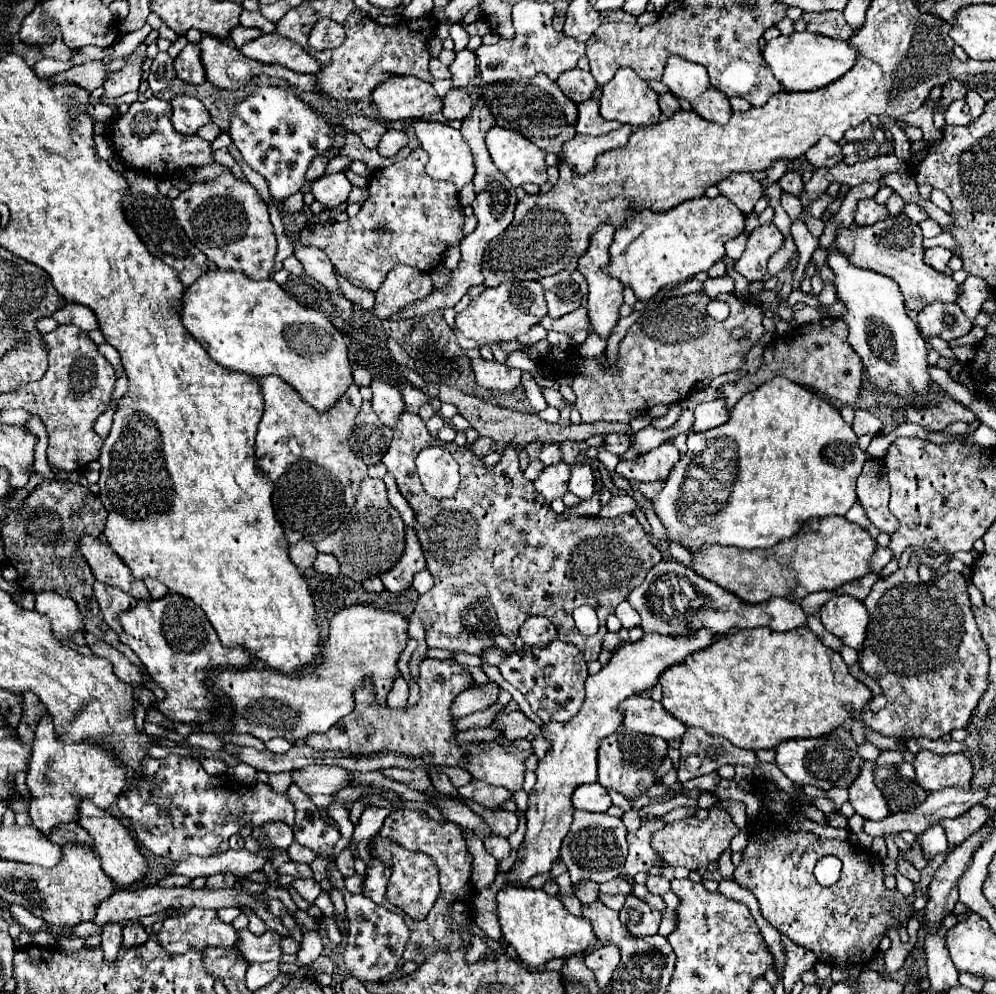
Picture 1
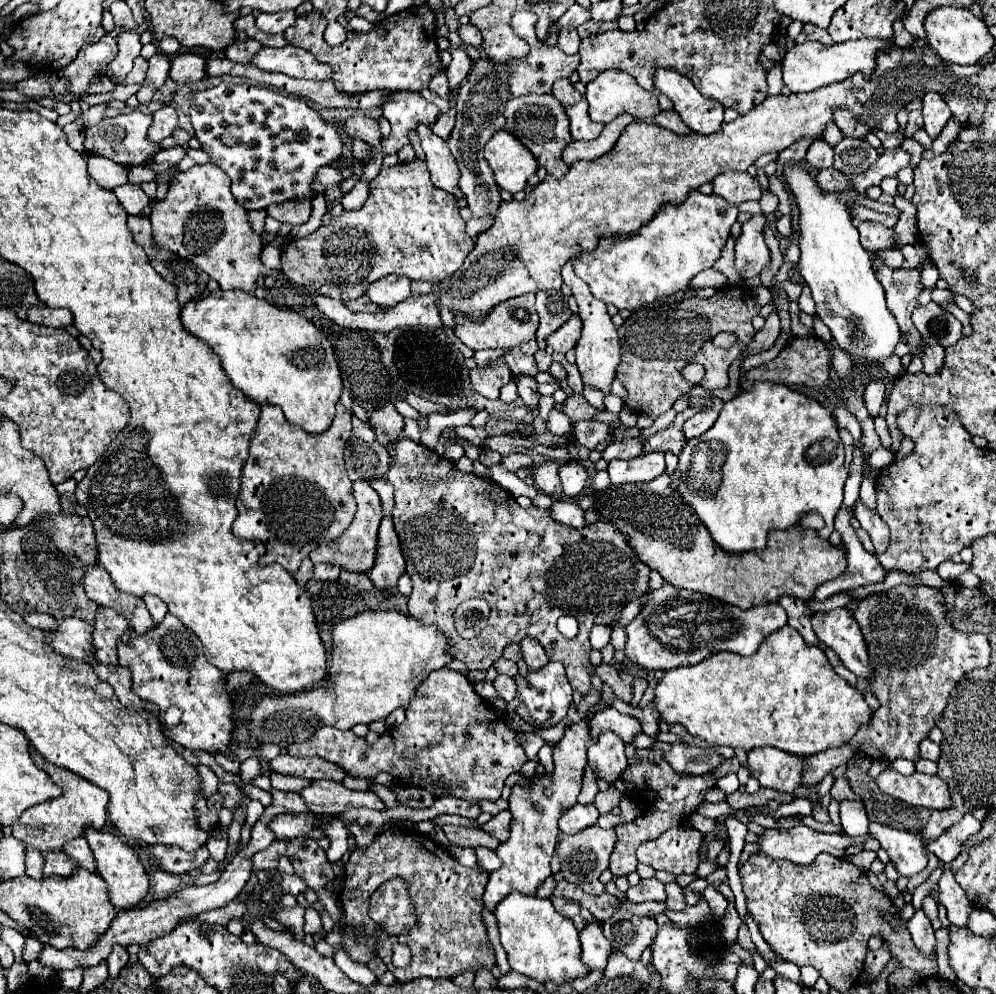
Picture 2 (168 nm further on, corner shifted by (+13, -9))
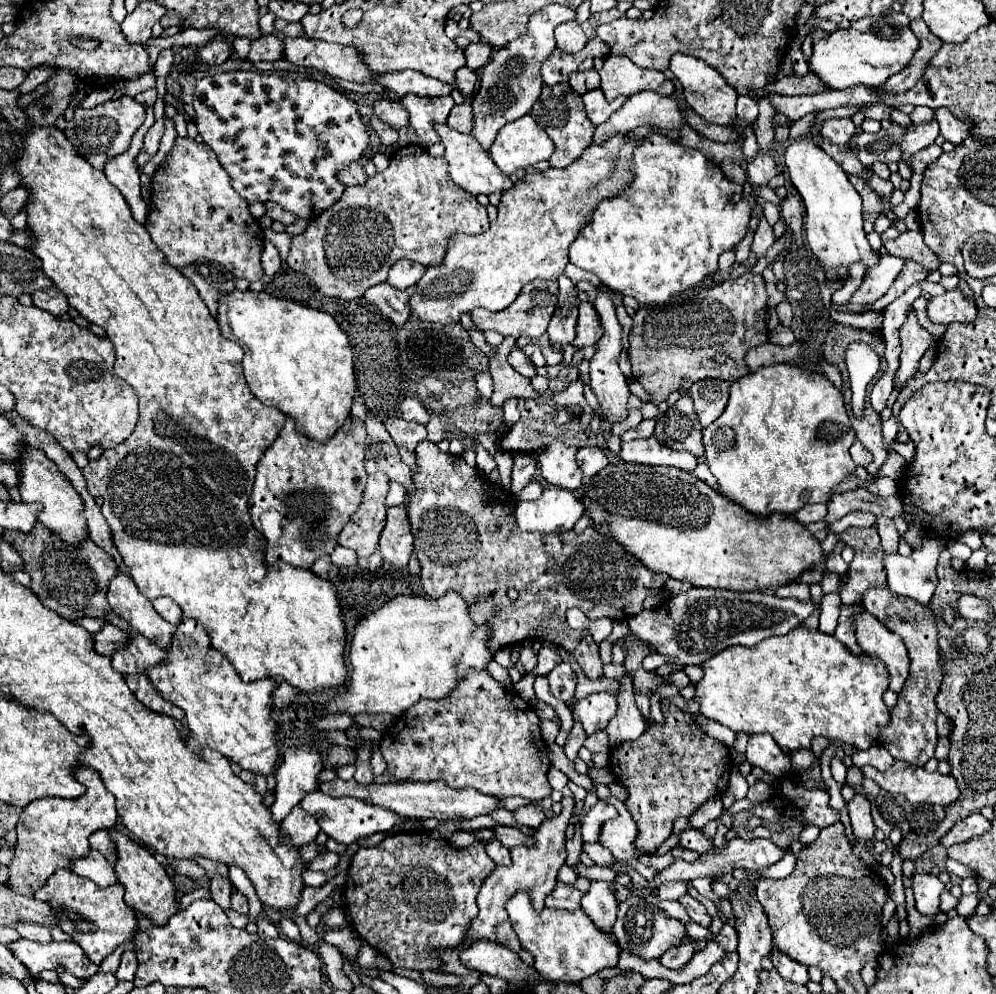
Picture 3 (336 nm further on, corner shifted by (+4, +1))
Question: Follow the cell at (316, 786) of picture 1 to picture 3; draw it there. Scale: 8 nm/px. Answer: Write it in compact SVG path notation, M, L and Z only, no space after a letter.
M334 778L330 782L318 784L318 790L328 796L352 796L366 804L388 808L404 818L410 820L424 820L424 818L436 818L436 820L452 820L452 818L476 818L482 814L488 814L498 808L498 798L480 794L478 790L452 790L446 782L396 782L396 784L368 784L362 786L356 780L342 780Z

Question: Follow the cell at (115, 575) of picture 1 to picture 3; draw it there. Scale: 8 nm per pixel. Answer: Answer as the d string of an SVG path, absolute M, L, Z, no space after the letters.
M118 572L110 580L108 604L120 618L124 618L130 624L134 632L144 634L160 648L168 648L168 642L172 640L176 626L160 618L152 602L140 594L140 590L128 574Z

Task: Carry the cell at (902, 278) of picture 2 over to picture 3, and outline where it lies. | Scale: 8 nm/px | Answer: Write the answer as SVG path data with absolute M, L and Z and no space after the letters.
M914 308L908 310L906 322L900 326L900 342L902 342L902 356L894 386L902 388L906 380L918 370L918 360L922 358L922 354L934 344L934 336L920 326Z

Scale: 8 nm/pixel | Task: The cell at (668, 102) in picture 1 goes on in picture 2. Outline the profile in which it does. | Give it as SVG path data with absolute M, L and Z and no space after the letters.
M663 110L663 112L659 112L659 114L657 114L657 118L655 118L655 122L657 122L659 126L667 128L667 130L673 130L675 134L681 134L681 136L691 134L691 128L683 124L681 116L679 116L675 110L669 110L669 112L667 112L667 110Z

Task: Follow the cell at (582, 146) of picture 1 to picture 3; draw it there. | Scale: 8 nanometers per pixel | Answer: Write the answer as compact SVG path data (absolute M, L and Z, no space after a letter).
M638 92L630 96L612 118L596 126L592 142L604 144L618 132L626 134L640 126L654 126L666 130L678 130L684 124L678 100L672 96L660 96L656 92Z

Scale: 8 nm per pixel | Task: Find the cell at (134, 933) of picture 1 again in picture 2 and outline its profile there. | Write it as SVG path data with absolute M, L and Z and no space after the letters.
M115 946L115 948L113 948L113 952L111 952L111 954L109 954L109 958L107 958L109 976L119 976L121 968L125 968L125 966L127 966L127 960L129 960L127 950L125 950L125 948L121 948L121 946Z

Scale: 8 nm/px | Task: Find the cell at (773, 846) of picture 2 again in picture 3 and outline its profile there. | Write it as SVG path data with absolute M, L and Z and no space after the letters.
M732 838L732 840L726 844L724 850L716 850L716 848L714 848L710 854L700 856L700 860L694 862L694 864L688 864L688 862L684 862L682 858L678 858L674 864L670 864L666 870L662 870L652 882L648 882L646 888L638 890L636 894L638 894L638 896L646 896L646 894L650 894L660 882L668 882L668 880L684 880L684 882L690 882L690 880L694 880L694 878L718 878L720 874L732 872L734 868L742 868L742 870L764 870L764 868L768 868L770 864L778 862L780 858L784 858L786 852L788 852L786 848L780 848L780 846L776 846L774 842L770 842L770 840L766 840L766 838L754 838L754 840Z

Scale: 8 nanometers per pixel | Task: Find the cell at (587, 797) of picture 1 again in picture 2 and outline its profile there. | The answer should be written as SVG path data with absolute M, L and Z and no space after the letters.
M575 804L571 806L559 820L559 828L561 832L565 834L575 834L583 828L589 828L589 826L595 826L597 824L597 818L599 818L599 812L593 804L589 806L581 806L581 804Z

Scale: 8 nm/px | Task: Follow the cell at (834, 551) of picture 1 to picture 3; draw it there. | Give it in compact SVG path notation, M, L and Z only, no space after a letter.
M628 462L608 464L600 470L600 474L582 480L580 498L592 522L596 522L600 530L608 530L612 538L616 538L630 554L636 554L640 562L646 562L650 570L668 574L676 580L686 580L698 588L740 592L762 592L768 588L776 590L784 584L796 582L796 578L804 570L810 570L812 564L826 560L820 542L798 520L782 514L758 518L680 468L640 466Z

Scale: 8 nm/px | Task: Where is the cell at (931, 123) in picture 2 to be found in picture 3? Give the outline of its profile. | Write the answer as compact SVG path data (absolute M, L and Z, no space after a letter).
M938 108L936 110L936 120L940 124L940 134L948 142L958 146L968 136L968 126L964 122L960 122L956 116L952 116L948 108Z

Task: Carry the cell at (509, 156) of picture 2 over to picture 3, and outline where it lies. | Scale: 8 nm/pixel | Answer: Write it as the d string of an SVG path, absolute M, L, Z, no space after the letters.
M526 114L512 124L506 124L498 132L490 156L494 164L510 176L520 168L528 168L542 160L548 160L552 156L552 150L552 140L544 134L542 128L536 126L532 116Z

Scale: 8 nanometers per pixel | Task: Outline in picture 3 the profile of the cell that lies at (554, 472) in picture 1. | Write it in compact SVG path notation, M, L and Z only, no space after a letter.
M562 442L548 444L538 458L542 478L558 488L576 490L582 484L580 468L576 466L576 448Z

